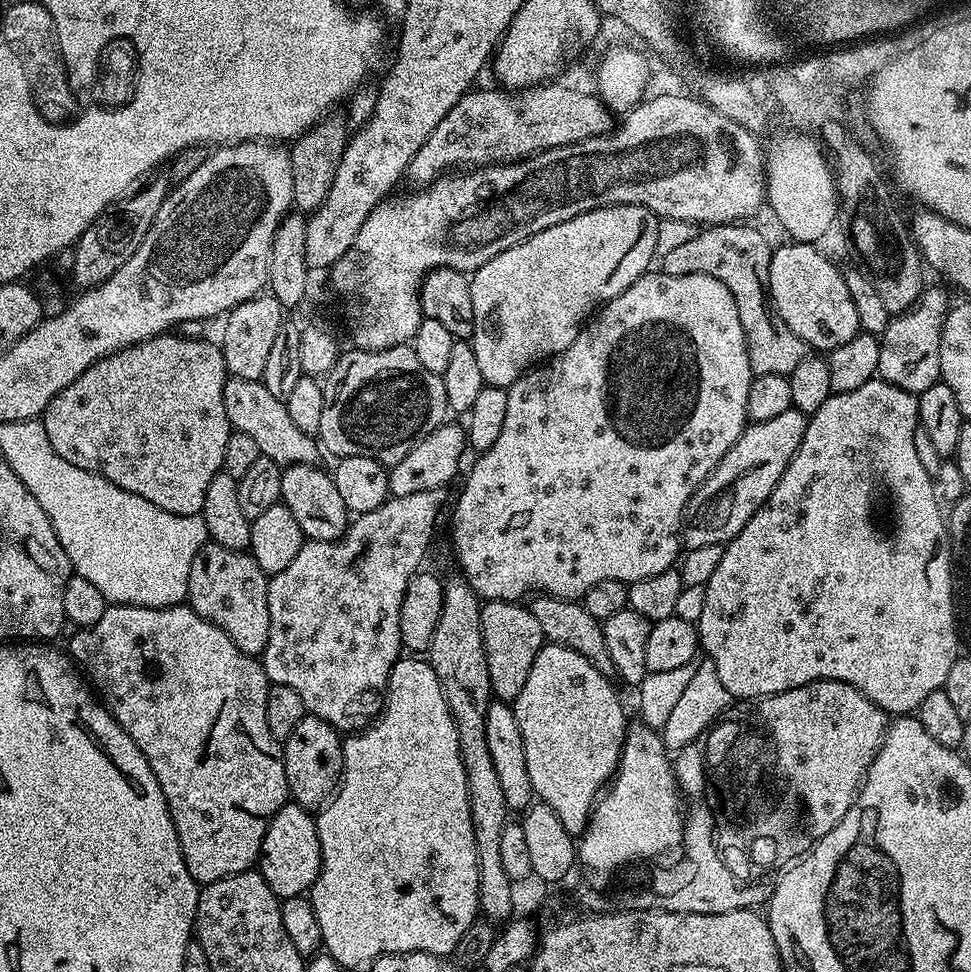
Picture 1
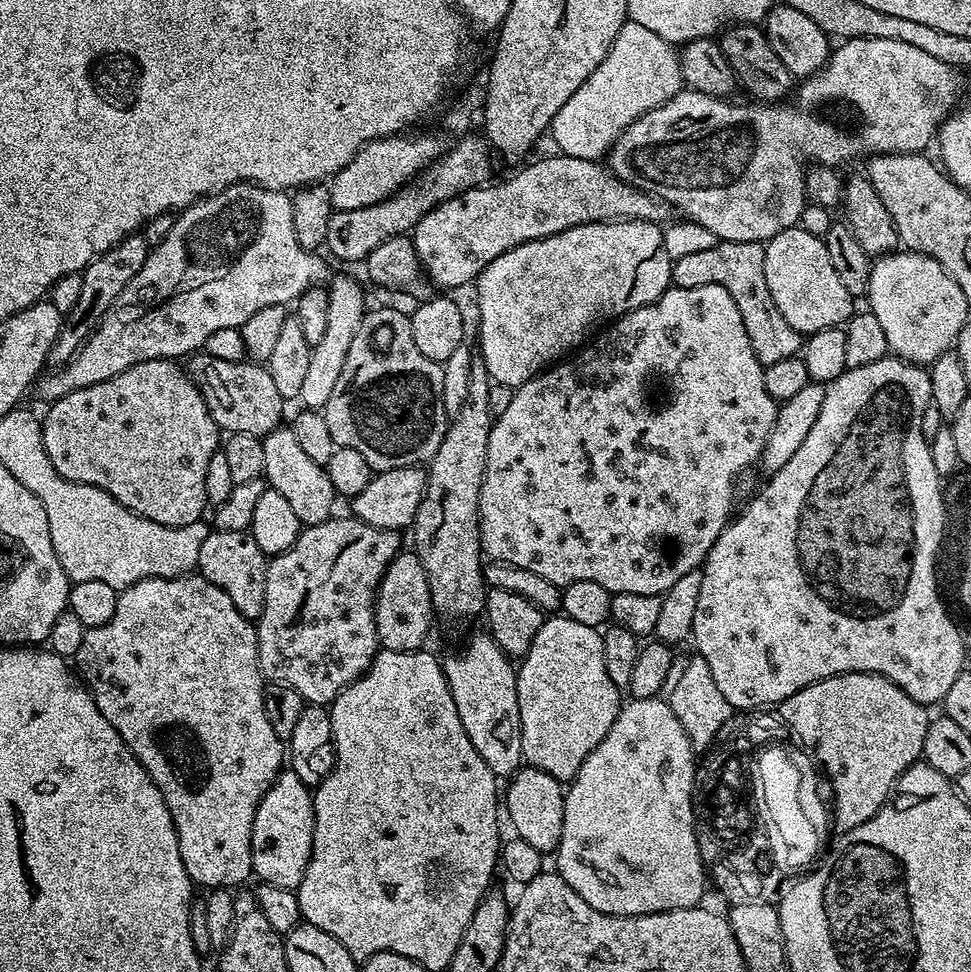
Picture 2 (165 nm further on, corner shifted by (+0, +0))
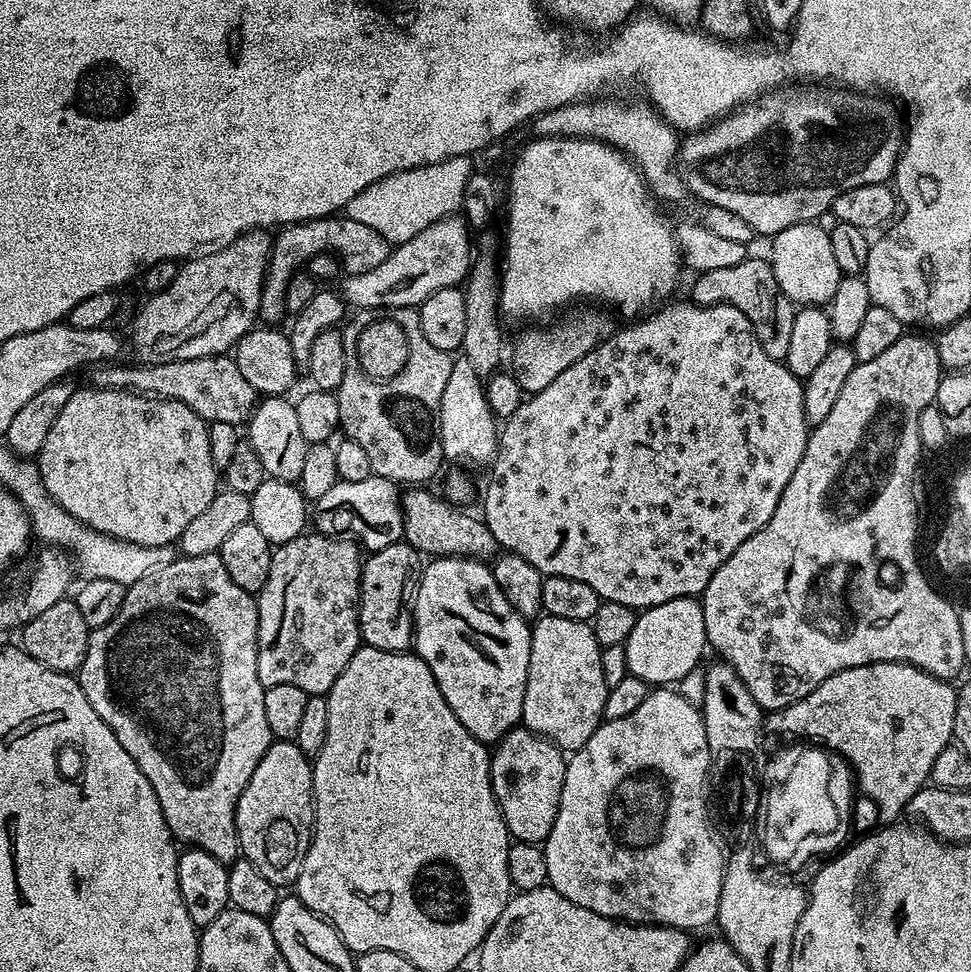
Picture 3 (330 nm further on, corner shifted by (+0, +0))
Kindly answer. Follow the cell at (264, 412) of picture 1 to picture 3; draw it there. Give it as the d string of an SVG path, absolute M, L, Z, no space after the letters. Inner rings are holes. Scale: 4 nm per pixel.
M224 354L135 367L123 368L120 362L97 367L91 383L98 388L122 388L162 400L177 400L190 406L190 410L197 412L205 422L217 420L237 426L247 421L258 403L254 386L246 382L234 360Z

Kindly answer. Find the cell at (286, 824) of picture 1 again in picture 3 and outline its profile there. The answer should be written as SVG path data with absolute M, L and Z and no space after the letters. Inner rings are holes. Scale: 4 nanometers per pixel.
M276 740L266 750L266 754L262 754L262 762L258 762L254 774L248 779L248 784L238 798L236 829L243 859L258 866L258 870L262 870L262 875L270 878L270 882L278 886L295 885L312 841L313 823L312 764L309 757L305 756L303 750L293 741Z

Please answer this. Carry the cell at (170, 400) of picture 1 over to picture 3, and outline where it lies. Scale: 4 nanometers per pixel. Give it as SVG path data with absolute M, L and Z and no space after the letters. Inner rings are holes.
M87 387L77 390L70 398L70 402L66 402L66 406L62 406L62 414L58 414L54 426L50 426L50 434L46 434L46 442L38 457L40 477L46 490L70 515L81 524L94 529L95 532L142 546L175 545L180 539L182 530L186 530L186 526L190 526L190 522L194 522L194 518L198 518L198 514L202 514L202 510L206 510L206 506L210 506L210 502L218 491L218 485L216 485L216 480L218 484L218 470L210 458L208 424L197 412L190 410L190 406L177 400L162 400L122 388Z

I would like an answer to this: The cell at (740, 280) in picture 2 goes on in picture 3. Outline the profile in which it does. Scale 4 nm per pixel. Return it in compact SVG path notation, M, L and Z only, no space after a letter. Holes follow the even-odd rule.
M745 258L742 262L738 262L738 266L726 266L726 270L702 272L695 279L696 281L692 284L691 303L701 306L729 304L738 310L742 310L742 314L746 314L762 350L766 350L766 354L770 354L770 358L784 361L786 350L790 350L790 334L794 331L797 309L794 307L792 300L786 298L786 294L782 294L782 286L778 286L778 278L774 278L774 270L767 259L752 260L752 258Z

